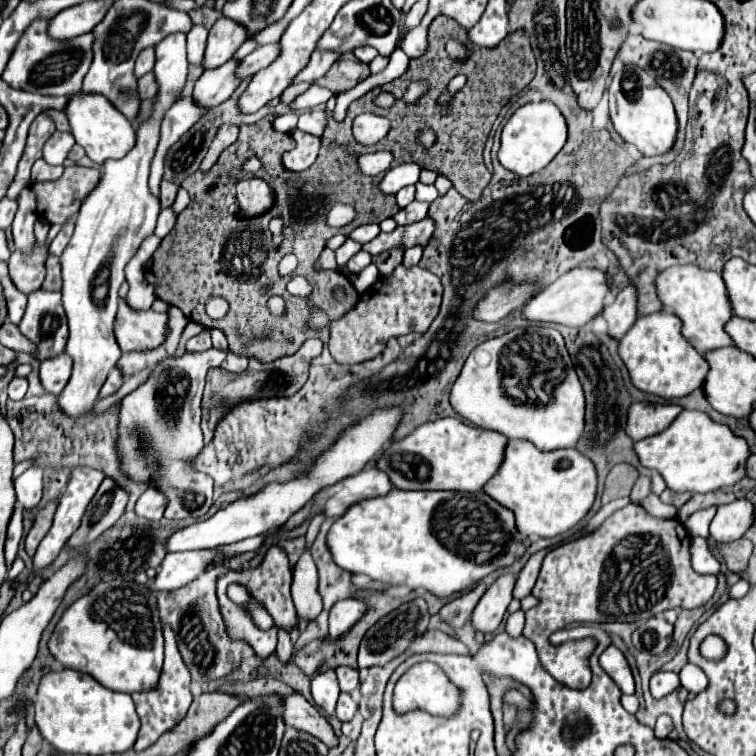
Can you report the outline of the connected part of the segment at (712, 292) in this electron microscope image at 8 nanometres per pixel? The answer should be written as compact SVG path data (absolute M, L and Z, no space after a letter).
M694 264L670 266L656 278L656 294L662 304L670 304L674 314L682 320L682 336L698 350L708 352L722 346L732 346L728 334L724 332L724 324L732 316L730 300L726 294L724 280L718 272L702 270Z

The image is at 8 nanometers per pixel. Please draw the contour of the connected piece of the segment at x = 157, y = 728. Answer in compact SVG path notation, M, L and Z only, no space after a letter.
M164 626L164 640L166 640L166 658L164 658L164 668L162 668L160 680L158 680L158 686L150 692L132 694L132 700L136 704L136 712L138 712L140 724L142 724L140 732L138 732L138 738L134 742L134 750L138 750L138 752L150 748L166 730L176 726L184 718L184 714L188 712L188 708L192 704L190 670L182 662L182 656L180 656L178 644L176 644L176 636L170 630L170 626Z

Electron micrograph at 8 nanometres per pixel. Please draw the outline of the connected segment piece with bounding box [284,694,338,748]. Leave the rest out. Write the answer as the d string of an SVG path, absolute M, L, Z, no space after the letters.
M294 694L294 696L284 698L284 704L286 704L284 706L286 726L292 726L296 730L316 736L328 748L338 746L338 738L336 738L332 726L328 724L328 720L324 718L324 714L318 712L318 708L314 708L302 694Z

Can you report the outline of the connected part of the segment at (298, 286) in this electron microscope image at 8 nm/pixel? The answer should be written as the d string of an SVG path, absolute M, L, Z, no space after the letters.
M294 276L290 282L288 282L288 292L292 296L304 296L308 298L310 296L310 284L302 278L302 276Z

